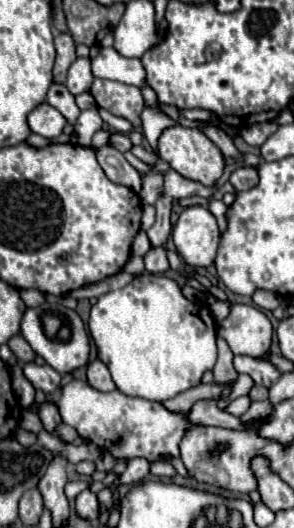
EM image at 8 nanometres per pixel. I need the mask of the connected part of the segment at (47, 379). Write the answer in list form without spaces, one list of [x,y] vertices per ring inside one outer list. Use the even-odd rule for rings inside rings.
[[[23,364],[23,372],[25,378],[33,384],[33,388],[43,390],[45,394],[51,394],[59,388],[61,382],[61,374],[57,370],[53,370],[49,364],[45,366],[37,366],[37,364]]]

